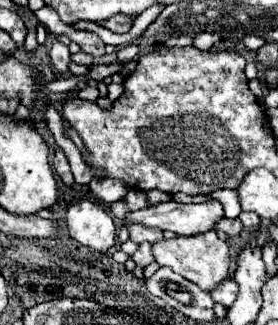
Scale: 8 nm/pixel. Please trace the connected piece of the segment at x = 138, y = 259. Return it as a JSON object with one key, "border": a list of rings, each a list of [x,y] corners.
{"border":[[[142,242],[140,246],[138,246],[138,250],[132,254],[132,260],[136,262],[136,266],[140,266],[140,268],[146,268],[150,262],[154,262],[154,256],[152,256],[152,244],[146,244],[146,242]]]}

